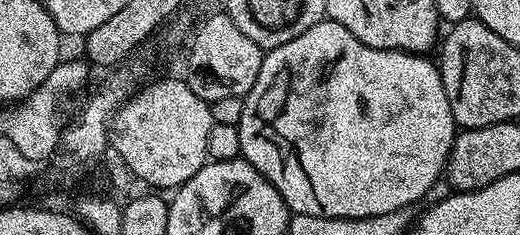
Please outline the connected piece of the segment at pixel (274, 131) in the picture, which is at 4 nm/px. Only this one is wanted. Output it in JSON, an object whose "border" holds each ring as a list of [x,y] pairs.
{"border":[[[327,17],[320,22],[310,25],[310,29],[306,29],[306,33],[302,33],[298,37],[294,37],[294,41],[286,41],[286,45],[278,45],[271,48],[265,54],[262,65],[258,69],[258,77],[254,81],[254,85],[243,96],[244,108],[242,109],[242,117],[239,121],[240,129],[240,155],[254,168],[258,173],[262,173],[262,177],[266,177],[266,181],[270,181],[270,185],[274,185],[274,189],[278,189],[278,193],[282,197],[284,204],[288,206],[292,215],[309,215],[310,217],[326,217],[327,219],[365,219],[366,217],[378,217],[386,213],[394,213],[411,208],[411,203],[416,203],[421,198],[427,196],[427,193],[434,184],[445,174],[448,165],[448,155],[452,151],[452,143],[456,140],[458,128],[454,121],[454,113],[450,113],[450,101],[446,101],[446,89],[442,85],[442,77],[440,76],[440,68],[435,62],[432,63],[420,53],[409,53],[407,51],[387,51],[386,49],[378,49],[366,45],[362,41],[358,41],[358,37],[354,37],[354,33],[350,33],[350,29],[346,29],[342,25],[338,25],[333,19]]]}

